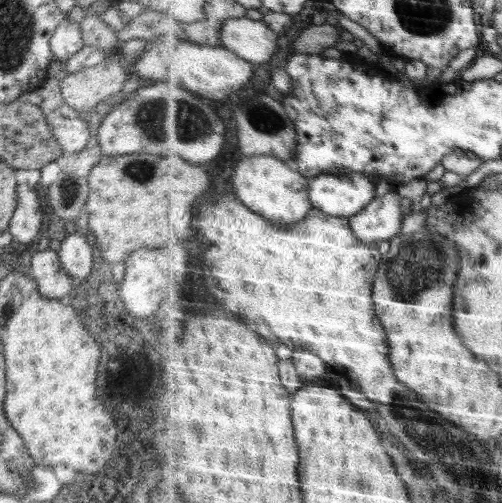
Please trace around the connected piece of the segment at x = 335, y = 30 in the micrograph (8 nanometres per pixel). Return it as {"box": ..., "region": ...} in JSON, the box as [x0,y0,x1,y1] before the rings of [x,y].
{"box":[294,23,342,54],"region":[[[324,23],[321,26],[310,26],[294,42],[294,49],[301,54],[321,54],[327,48],[336,48],[342,41],[342,29],[339,25]]]}

